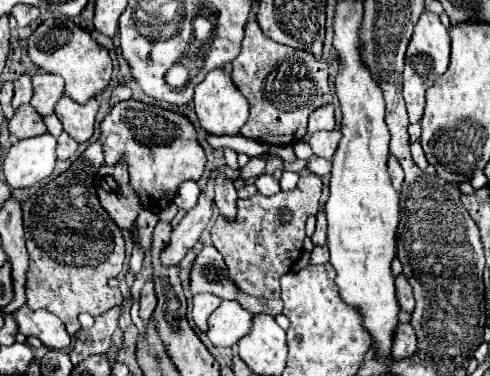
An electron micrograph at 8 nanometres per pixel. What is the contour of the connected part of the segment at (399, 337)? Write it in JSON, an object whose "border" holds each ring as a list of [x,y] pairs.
{"border":[[[398,324],[394,346],[392,346],[394,358],[398,358],[398,360],[410,358],[414,352],[416,352],[416,334],[414,334],[414,328],[410,324]]]}

